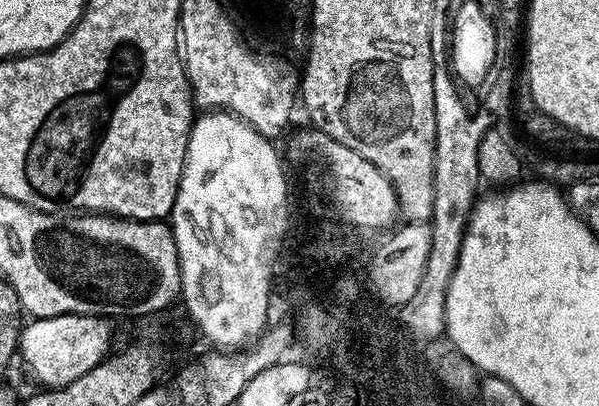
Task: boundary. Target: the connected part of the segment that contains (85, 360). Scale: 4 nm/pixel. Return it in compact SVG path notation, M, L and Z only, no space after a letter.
M64 313L58 317L33 319L22 328L19 353L25 356L30 375L41 384L38 386L60 389L62 385L75 383L79 375L87 375L87 371L110 356L113 329L109 325L112 324L106 318L86 313Z

